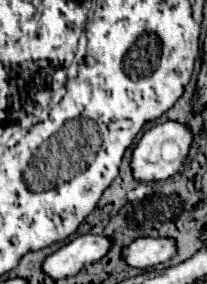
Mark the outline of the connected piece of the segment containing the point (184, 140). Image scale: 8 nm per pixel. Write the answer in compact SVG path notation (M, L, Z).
M165 122L151 126L139 140L131 156L131 174L137 182L159 182L177 174L185 162L191 146L191 132L179 122Z

